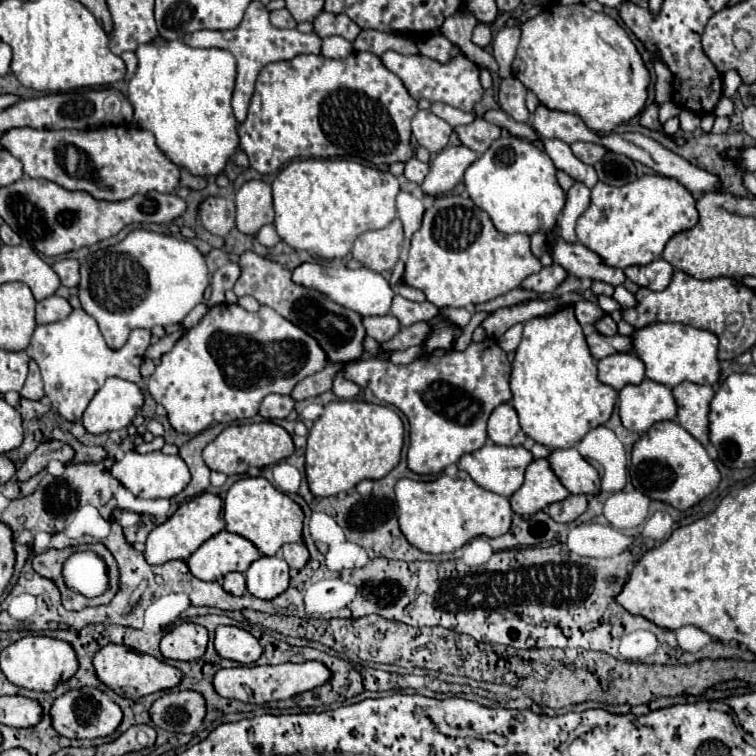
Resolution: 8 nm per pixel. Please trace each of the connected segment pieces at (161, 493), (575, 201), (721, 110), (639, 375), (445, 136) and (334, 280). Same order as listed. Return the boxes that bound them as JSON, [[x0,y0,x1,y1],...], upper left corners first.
[[111,451,191,499],[559,183,591,243],[713,97,733,117],[599,353,645,389],[413,111,453,155],[293,263,395,317]]

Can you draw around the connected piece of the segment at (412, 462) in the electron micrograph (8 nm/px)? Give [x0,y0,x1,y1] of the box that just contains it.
[345,337,513,475]

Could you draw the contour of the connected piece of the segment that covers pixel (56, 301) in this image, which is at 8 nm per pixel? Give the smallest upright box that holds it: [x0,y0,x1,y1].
[37,297,73,325]

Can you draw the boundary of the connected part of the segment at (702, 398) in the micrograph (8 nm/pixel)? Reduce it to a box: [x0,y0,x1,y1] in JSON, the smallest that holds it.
[673,383,715,445]

